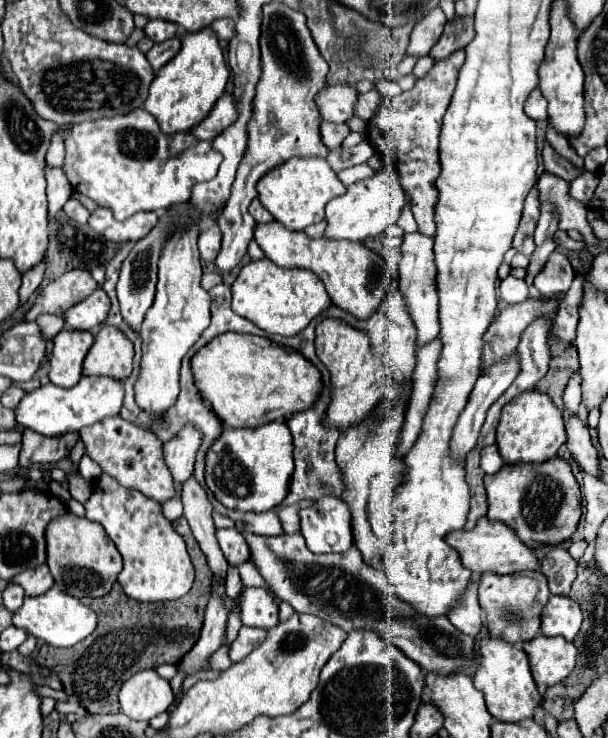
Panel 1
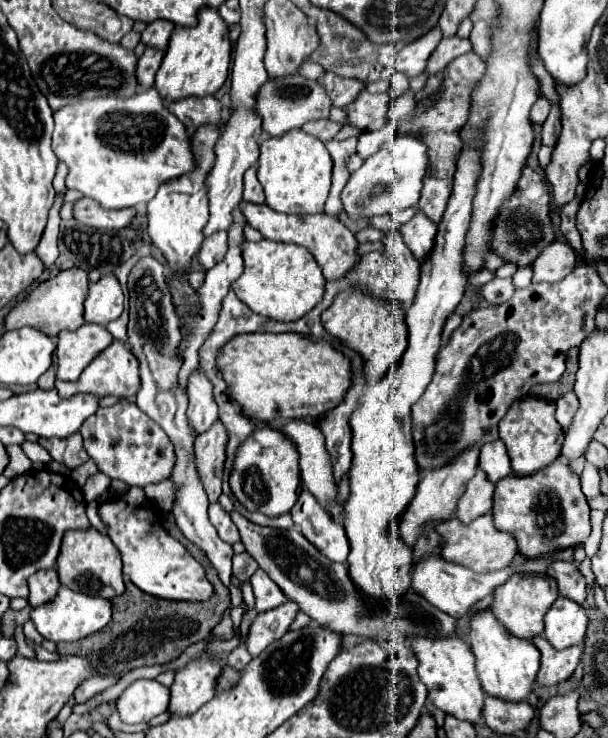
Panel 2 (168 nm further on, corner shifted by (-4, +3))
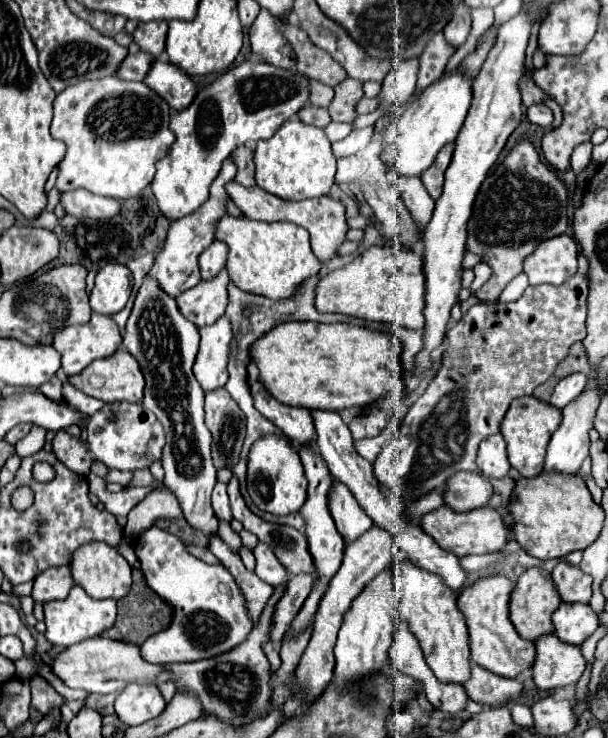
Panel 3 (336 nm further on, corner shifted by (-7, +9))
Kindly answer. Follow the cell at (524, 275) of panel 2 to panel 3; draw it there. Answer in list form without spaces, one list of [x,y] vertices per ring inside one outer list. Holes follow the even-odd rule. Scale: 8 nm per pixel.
[[[519,274],[515,280],[511,280],[509,284],[507,284],[507,288],[501,292],[501,296],[497,298],[499,302],[511,302],[511,300],[517,300],[519,296],[521,296],[521,292],[527,288],[529,284],[527,284],[527,276],[523,276],[523,274]]]

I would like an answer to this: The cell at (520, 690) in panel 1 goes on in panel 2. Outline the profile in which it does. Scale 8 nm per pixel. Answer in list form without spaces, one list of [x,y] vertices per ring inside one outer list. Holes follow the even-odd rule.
[[[488,610],[472,618],[468,638],[470,648],[476,656],[476,670],[484,692],[506,702],[524,702],[534,688],[536,672],[540,668],[540,652],[536,650],[536,646],[530,640],[520,640],[508,634],[508,630]]]

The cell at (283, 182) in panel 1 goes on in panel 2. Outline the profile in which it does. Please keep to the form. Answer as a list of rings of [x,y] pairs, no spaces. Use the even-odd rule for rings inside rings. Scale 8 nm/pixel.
[[[290,130],[280,138],[268,138],[260,144],[260,160],[258,160],[258,180],[266,194],[266,204],[284,214],[320,214],[324,202],[330,192],[330,176],[332,176],[332,158],[326,146],[308,136],[302,130]]]

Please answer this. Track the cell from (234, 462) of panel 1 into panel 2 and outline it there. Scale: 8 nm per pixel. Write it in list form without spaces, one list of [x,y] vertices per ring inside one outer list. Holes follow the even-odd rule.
[[[272,426],[256,428],[236,450],[234,466],[230,472],[230,490],[236,500],[250,512],[264,512],[268,516],[280,516],[290,512],[298,498],[300,468],[294,442]]]

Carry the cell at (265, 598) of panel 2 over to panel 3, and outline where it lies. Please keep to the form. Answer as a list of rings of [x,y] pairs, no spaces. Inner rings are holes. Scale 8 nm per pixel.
[[[257,542],[257,546],[253,548],[253,554],[257,558],[255,574],[261,580],[265,580],[271,586],[287,582],[287,570],[283,568],[283,564],[277,560],[277,556],[271,552],[271,548],[265,542]]]

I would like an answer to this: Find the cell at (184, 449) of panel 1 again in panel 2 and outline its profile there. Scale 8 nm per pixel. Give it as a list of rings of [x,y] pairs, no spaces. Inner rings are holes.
[[[194,370],[188,380],[188,410],[190,428],[194,436],[200,436],[218,420],[218,406],[212,398],[212,384],[200,370]]]

